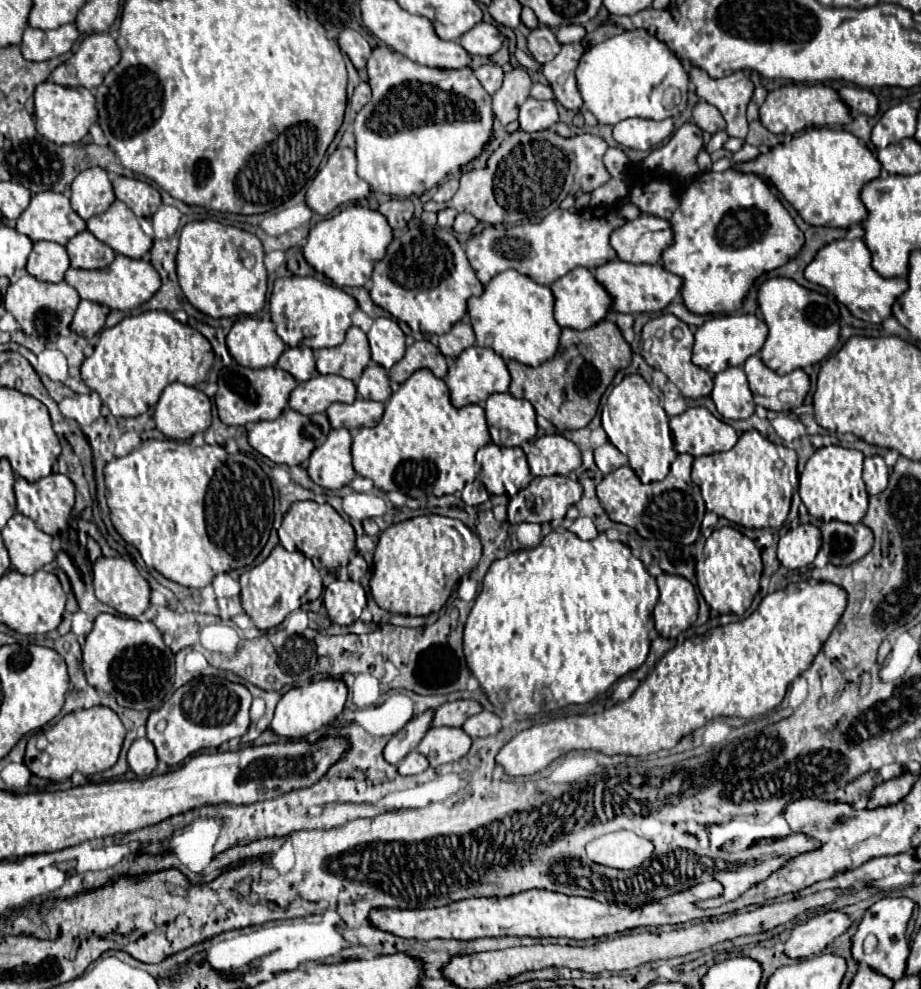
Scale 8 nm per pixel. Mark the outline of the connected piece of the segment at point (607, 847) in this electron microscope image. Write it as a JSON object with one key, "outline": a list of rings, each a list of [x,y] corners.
{"outline":[[[614,831],[590,841],[586,853],[594,863],[624,871],[635,870],[654,855],[654,843],[632,831]]]}

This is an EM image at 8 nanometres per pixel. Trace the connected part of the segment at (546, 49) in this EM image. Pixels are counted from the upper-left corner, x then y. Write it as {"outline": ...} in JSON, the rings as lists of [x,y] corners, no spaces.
{"outline":[[[536,27],[528,35],[528,51],[538,63],[548,63],[560,53],[561,45],[548,27]]]}

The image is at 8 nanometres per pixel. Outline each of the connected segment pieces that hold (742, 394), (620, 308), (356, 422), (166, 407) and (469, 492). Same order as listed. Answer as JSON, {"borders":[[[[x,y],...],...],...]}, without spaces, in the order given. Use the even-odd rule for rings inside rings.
{"borders":[[[[728,367],[714,375],[712,401],[724,419],[748,419],[754,413],[756,405],[742,367]]],[[[608,261],[594,269],[596,281],[608,291],[612,299],[612,311],[614,313],[656,313],[662,311],[680,291],[682,279],[670,271],[664,271],[664,267],[656,265],[634,265],[624,261]]],[[[356,399],[354,403],[332,403],[328,407],[328,419],[334,429],[358,429],[358,427],[374,427],[382,413],[384,405],[370,399]]],[[[170,383],[154,407],[156,429],[168,439],[188,441],[194,433],[206,431],[210,421],[210,399],[202,391],[182,383]]],[[[476,479],[462,490],[461,498],[467,506],[478,506],[489,499],[489,493],[483,483]]]]}

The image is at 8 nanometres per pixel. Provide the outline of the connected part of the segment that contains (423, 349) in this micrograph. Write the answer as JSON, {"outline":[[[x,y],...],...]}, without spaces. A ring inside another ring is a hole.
{"outline":[[[416,341],[406,349],[406,355],[388,371],[390,379],[398,384],[404,383],[414,371],[428,367],[436,377],[444,377],[448,371],[446,359],[436,345],[430,341]]]}

